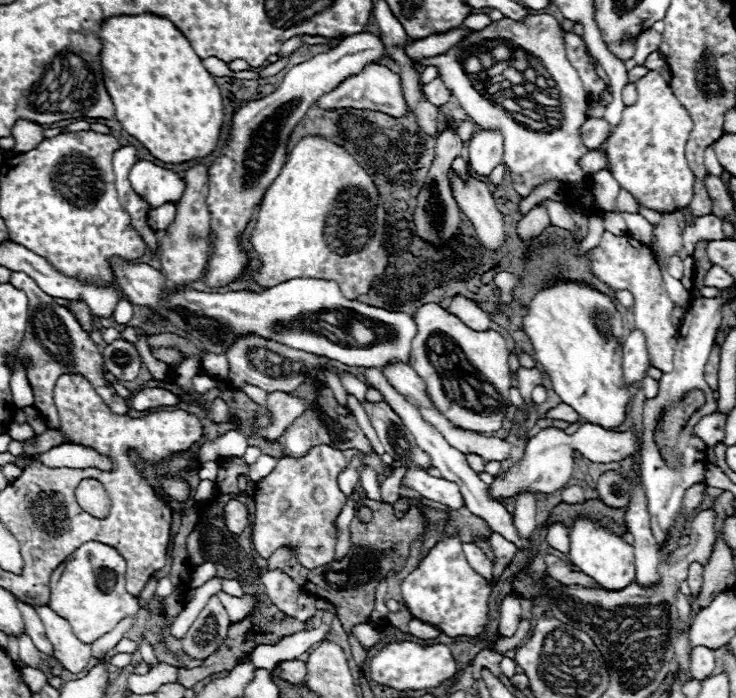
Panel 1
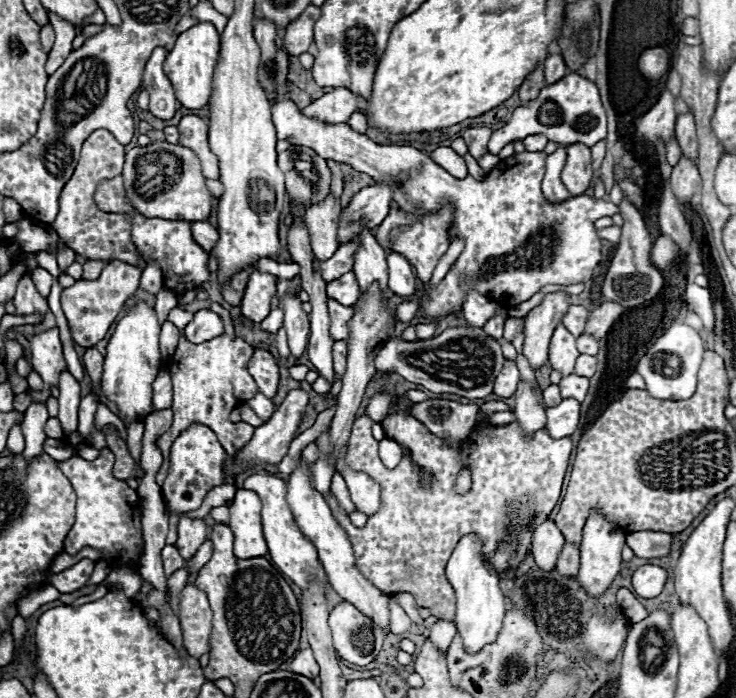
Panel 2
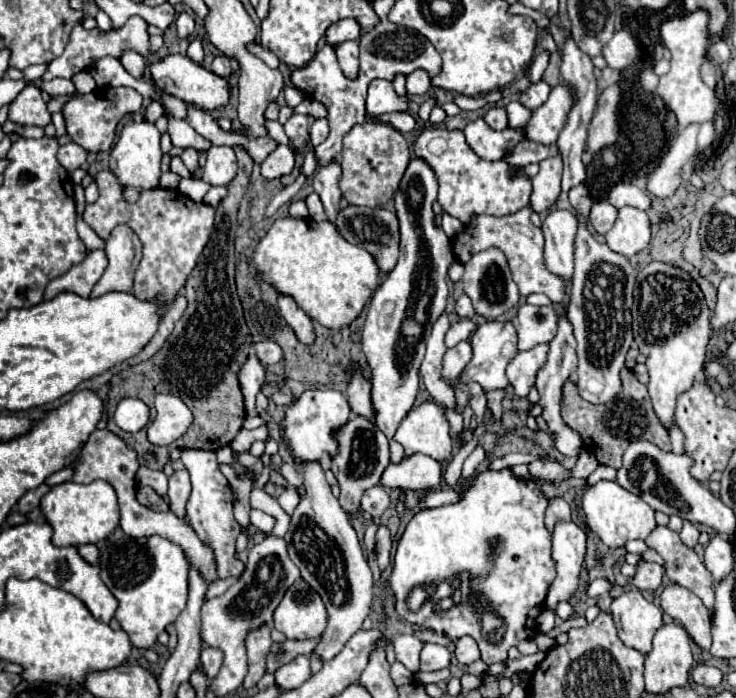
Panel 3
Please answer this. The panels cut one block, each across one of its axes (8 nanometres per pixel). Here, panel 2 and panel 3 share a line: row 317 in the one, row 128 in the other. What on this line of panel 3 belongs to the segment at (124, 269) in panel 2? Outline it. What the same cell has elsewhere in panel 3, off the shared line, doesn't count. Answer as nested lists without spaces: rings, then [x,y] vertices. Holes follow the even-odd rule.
[[[98,88],[90,94],[76,94],[62,106],[62,116],[66,124],[66,133],[72,142],[86,148],[90,154],[110,150],[116,138],[118,122],[128,114],[138,114],[142,110],[142,96],[134,88]]]

